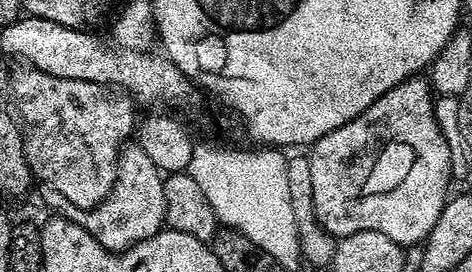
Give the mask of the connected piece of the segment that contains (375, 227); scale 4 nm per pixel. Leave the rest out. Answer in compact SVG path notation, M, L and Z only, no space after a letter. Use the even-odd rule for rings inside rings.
M423 77L407 79L401 85L391 89L389 93L377 97L377 101L373 101L373 105L369 105L369 109L365 109L365 113L353 117L353 121L333 129L333 133L325 133L325 137L321 137L310 148L309 178L313 181L313 209L315 210L316 224L332 237L346 237L353 233L372 231L373 233L385 233L385 237L389 237L400 245L408 245L407 243L422 244L433 229L433 225L437 225L437 217L441 217L441 209L449 198L447 186L451 183L451 155L453 155L453 148L445 141L445 137L439 128L439 122L435 119L435 99L430 82ZM422 127L423 135L415 135Z

